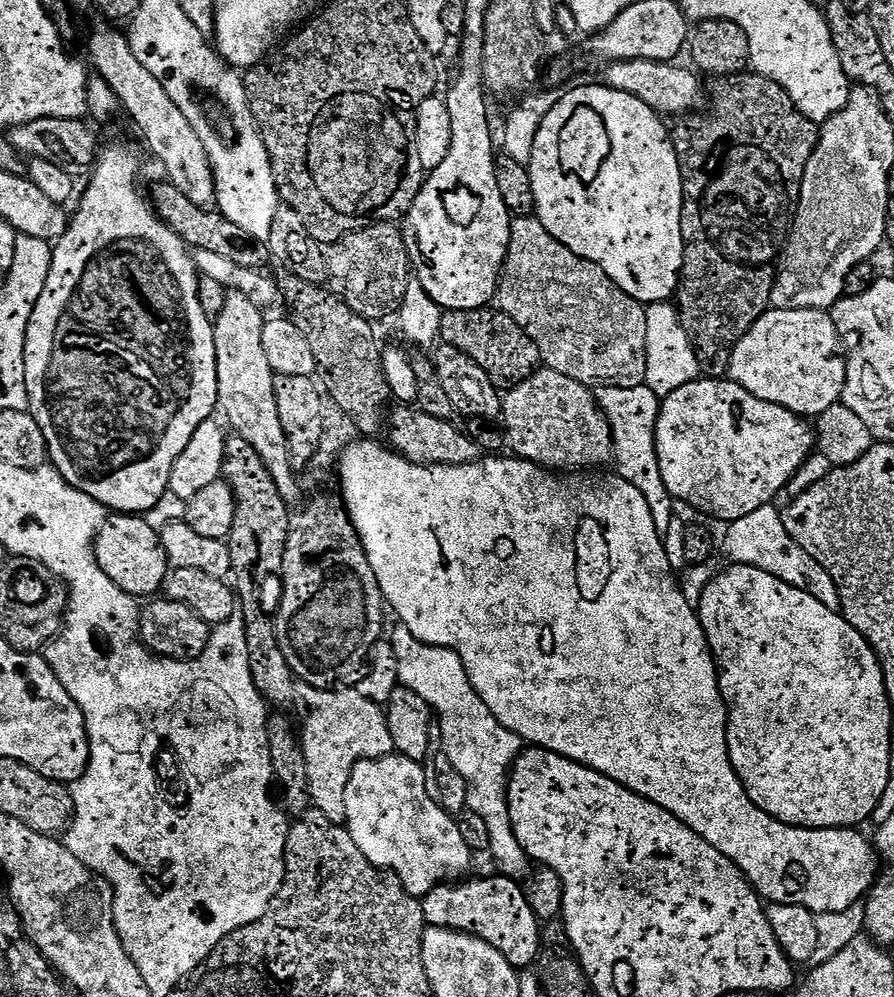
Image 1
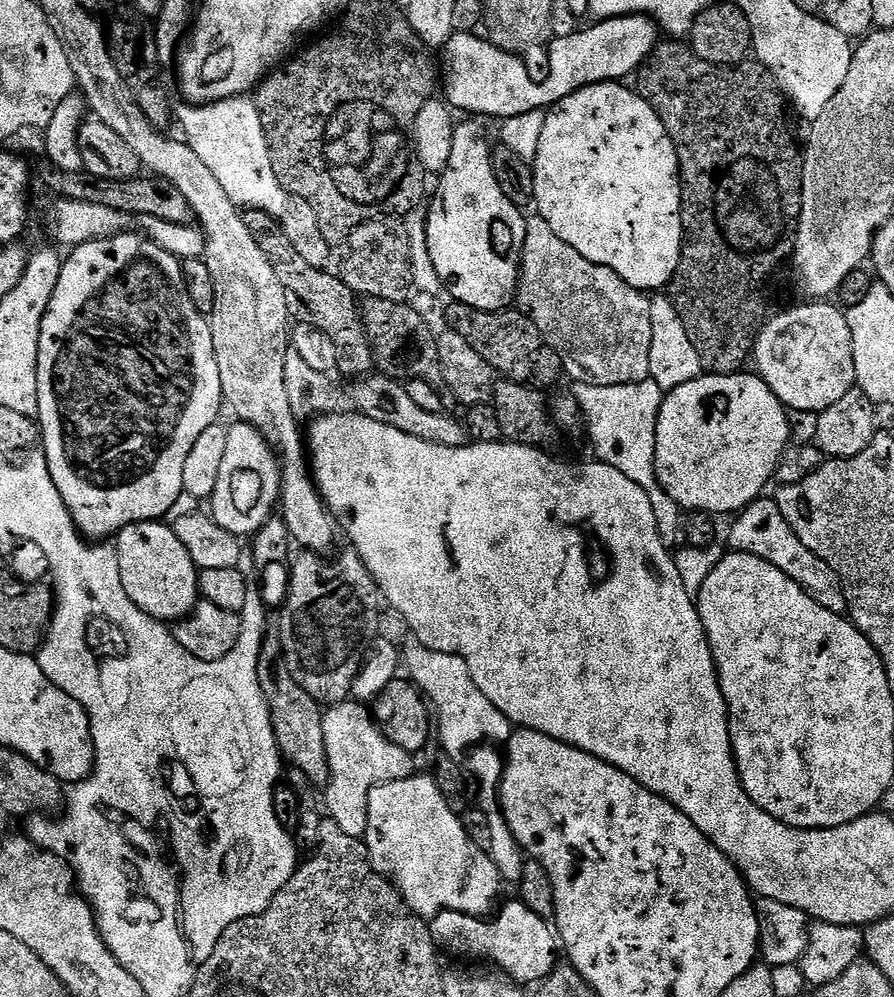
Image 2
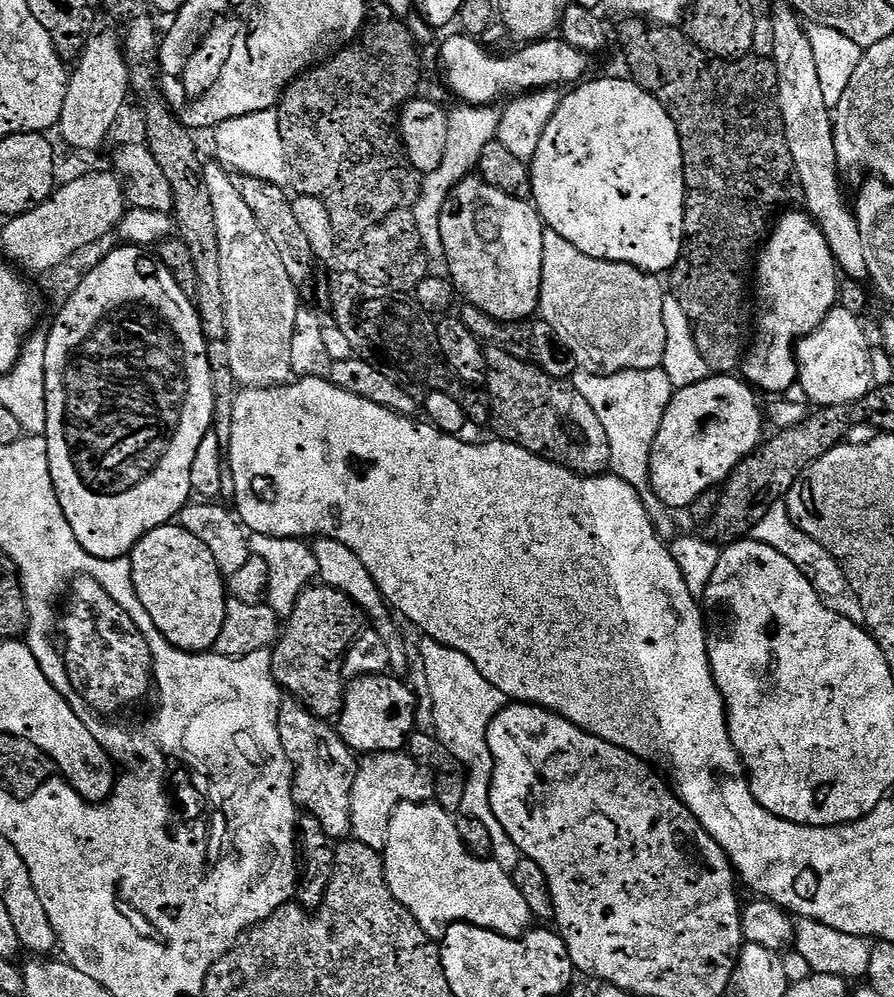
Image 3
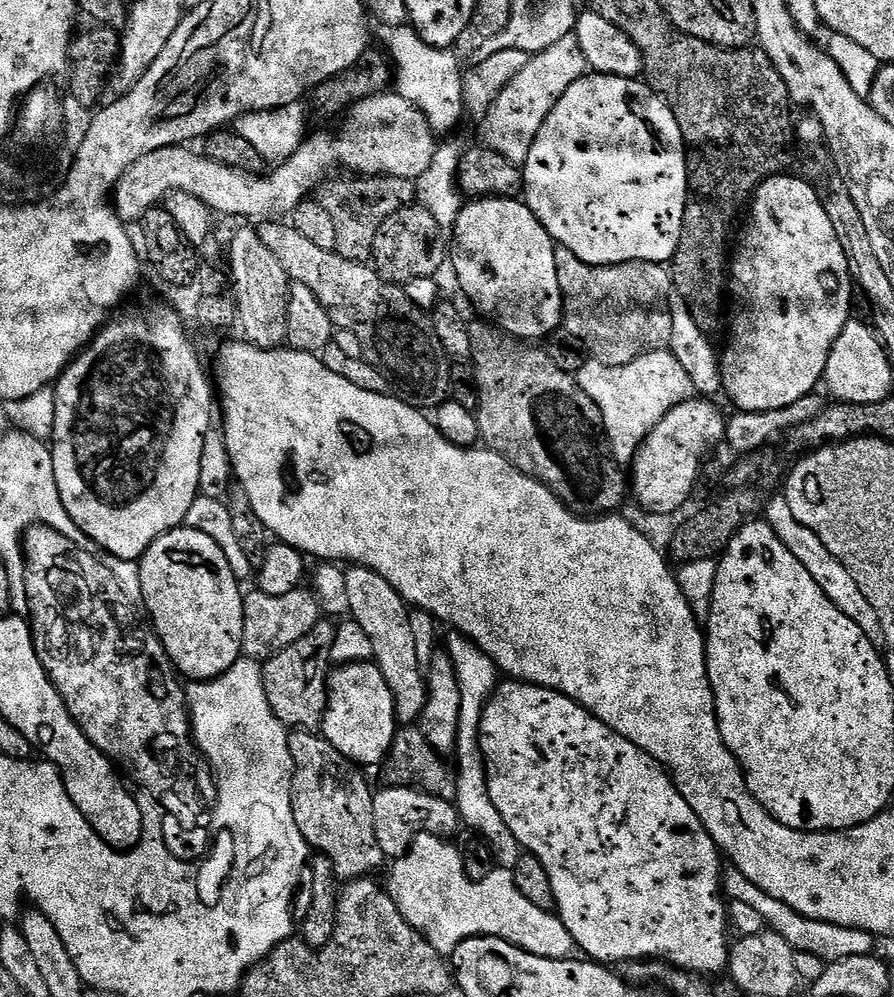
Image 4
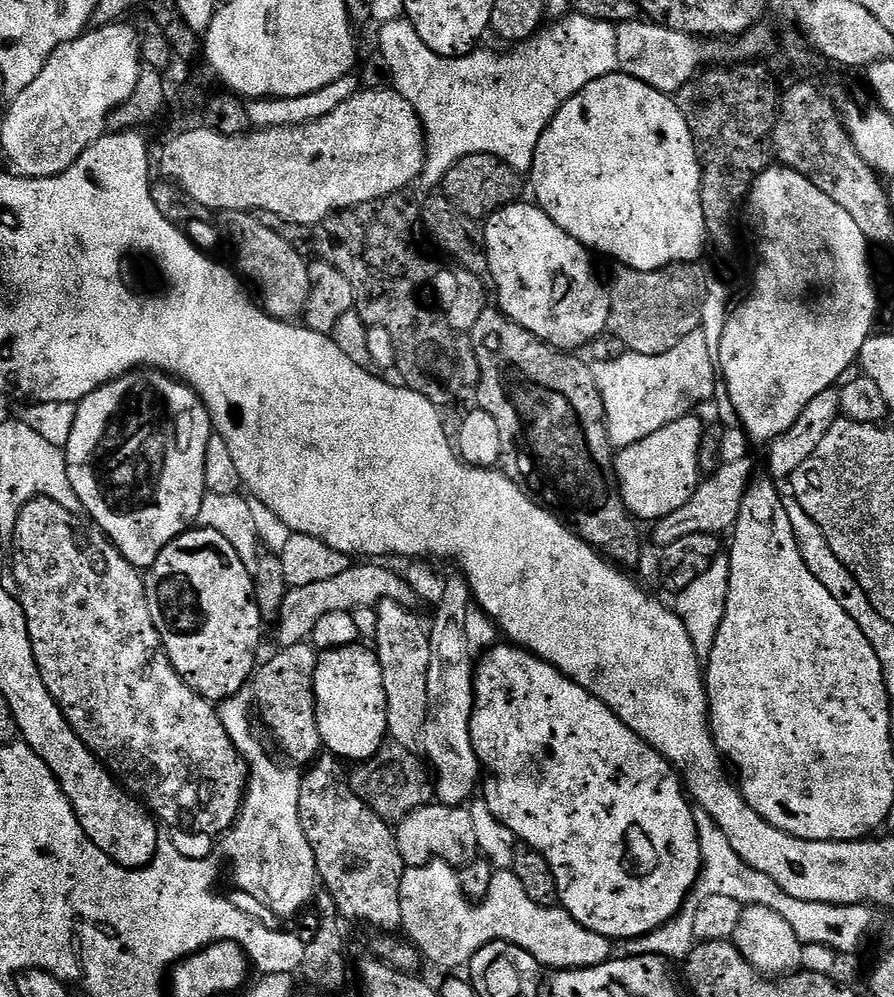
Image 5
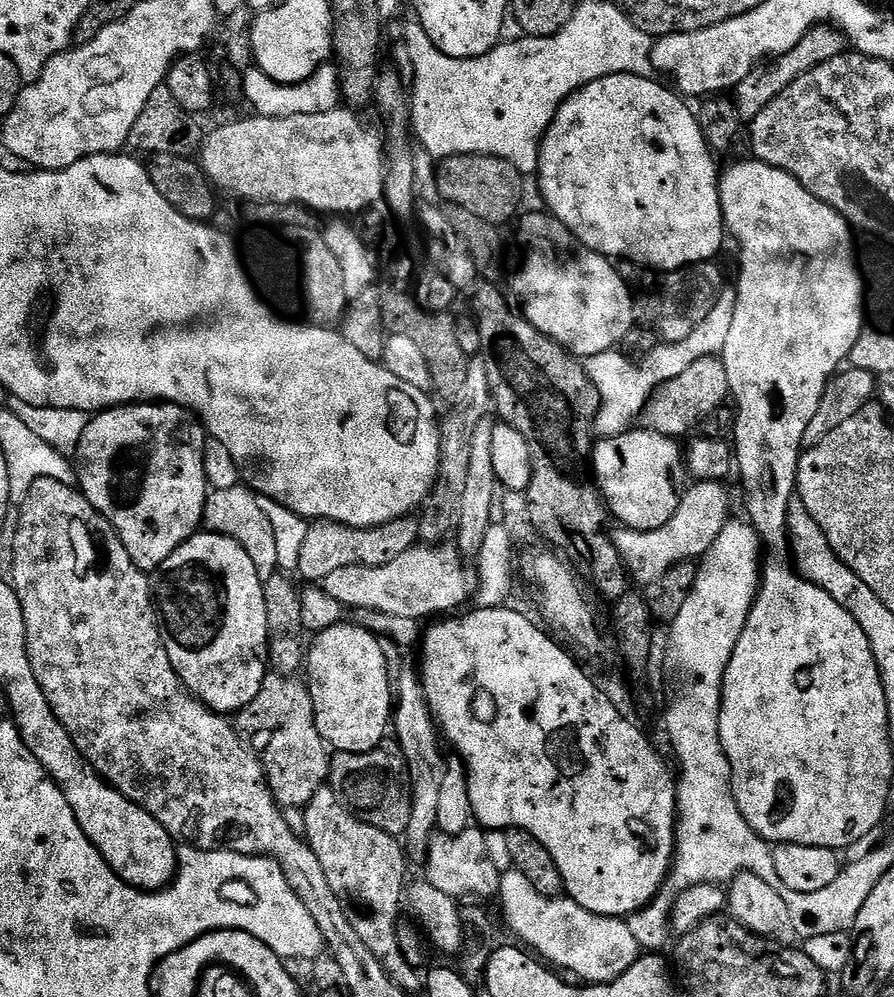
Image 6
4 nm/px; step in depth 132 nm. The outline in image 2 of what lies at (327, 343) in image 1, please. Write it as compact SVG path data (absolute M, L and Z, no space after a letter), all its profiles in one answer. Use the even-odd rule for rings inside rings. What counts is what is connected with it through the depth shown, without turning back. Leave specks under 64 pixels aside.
M249 211L243 215L246 226L252 231L256 241L260 244L260 249L264 255L272 261L273 268L279 272L280 285L286 298L289 317L293 321L301 324L308 324L316 328L323 334L329 335L337 345L337 369L339 374L350 376L349 378L359 378L369 375L373 371L374 361L372 359L372 347L368 345L368 335L364 329L361 309L358 307L358 296L344 284L343 281L334 277L331 271L325 269L314 269L299 256L298 250L287 240L279 223L267 212Z

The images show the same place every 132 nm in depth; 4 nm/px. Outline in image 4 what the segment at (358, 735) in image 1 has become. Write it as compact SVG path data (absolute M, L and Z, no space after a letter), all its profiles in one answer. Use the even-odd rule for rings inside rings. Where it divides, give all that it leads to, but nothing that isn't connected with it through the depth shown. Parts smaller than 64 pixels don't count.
M384 786L381 789L381 792L379 789L373 795L372 801L374 802L374 834L378 838L378 844L382 846L385 857L399 858L407 854L414 835L412 824L417 824L417 829L433 832L436 836L445 838L451 837L461 827L460 814L453 801L432 796L429 792L420 792L416 788Z

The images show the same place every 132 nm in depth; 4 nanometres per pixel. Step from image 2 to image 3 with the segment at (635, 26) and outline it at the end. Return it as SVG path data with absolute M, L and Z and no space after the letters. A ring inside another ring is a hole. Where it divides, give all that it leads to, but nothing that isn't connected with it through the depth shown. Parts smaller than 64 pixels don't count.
M467 34L452 36L440 48L444 80L465 105L495 105L507 92L523 94L541 88L559 89L560 84L575 86L589 75L589 53L570 46L562 38L549 38L525 43L509 56L495 56L479 39Z

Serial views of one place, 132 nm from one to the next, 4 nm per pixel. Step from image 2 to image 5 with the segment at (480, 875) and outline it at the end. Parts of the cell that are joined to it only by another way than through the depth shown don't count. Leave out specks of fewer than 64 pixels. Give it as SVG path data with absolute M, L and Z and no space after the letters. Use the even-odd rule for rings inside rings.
M435 858L429 864L404 869L400 891L402 928L403 931L408 931L407 939L414 945L417 953L423 959L425 956L430 963L437 964L440 968L463 969L475 952L495 940L505 940L526 950L539 964L545 964L547 968L593 968L612 959L613 941L579 924L563 907L538 906L528 897L526 890L522 890L522 882L518 882L511 870L497 870L486 898L479 902L465 898L458 886L456 874L457 869L453 865Z

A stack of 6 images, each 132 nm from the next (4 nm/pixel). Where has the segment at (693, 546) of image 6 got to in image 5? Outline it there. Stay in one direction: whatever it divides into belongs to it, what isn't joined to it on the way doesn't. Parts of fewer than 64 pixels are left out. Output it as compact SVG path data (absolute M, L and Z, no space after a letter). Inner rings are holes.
M751 459L742 462L721 464L718 471L701 479L692 489L689 498L674 514L663 516L655 521L652 536L660 546L670 542L678 542L678 538L686 538L686 534L728 534L736 527L736 519L744 501L744 491L747 490L753 479ZM725 532L725 533L724 533Z

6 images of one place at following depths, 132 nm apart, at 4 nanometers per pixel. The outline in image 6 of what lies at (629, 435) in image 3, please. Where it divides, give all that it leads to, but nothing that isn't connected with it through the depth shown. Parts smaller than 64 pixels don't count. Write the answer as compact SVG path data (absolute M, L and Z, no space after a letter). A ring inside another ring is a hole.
M725 287L716 297L716 305L714 310L710 310L706 322L699 324L694 334L690 334L690 338L682 338L682 342L673 344L661 343L644 360L633 362L620 350L587 357L588 376L600 391L600 413L596 415L594 428L601 437L621 436L623 432L629 431L631 424L628 423L643 413L648 399L661 384L667 383L672 378L678 378L682 370L694 366L694 362L698 362L704 356L719 357L723 353L726 338L730 335L730 326L734 323L737 293L735 287Z

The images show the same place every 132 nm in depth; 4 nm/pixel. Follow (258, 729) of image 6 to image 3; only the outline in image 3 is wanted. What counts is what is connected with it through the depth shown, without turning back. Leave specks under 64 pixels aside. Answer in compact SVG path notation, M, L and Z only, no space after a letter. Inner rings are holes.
M309 586L296 599L291 612L287 613L279 640L271 649L272 673L277 684L291 699L296 700L303 708L308 708L319 720L335 721L344 708L344 655L348 647L358 638L358 634L366 627L366 616L353 600L336 588L327 586Z

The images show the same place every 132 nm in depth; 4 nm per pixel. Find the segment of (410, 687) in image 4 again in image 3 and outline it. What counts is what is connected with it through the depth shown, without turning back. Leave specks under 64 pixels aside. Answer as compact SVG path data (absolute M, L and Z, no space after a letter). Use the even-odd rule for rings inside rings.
M323 538L317 539L312 544L312 553L318 562L319 579L327 587L336 588L339 592L346 594L359 606L361 612L367 616L371 627L374 628L377 634L381 635L382 642L386 643L386 648L390 655L390 670L397 675L405 675L409 671L411 662L406 642L394 620L395 615L391 607L385 600L384 595L381 594L377 583L374 582L370 570L366 570L366 566L362 566L358 554L354 554L350 550L350 546L342 546L342 542Z

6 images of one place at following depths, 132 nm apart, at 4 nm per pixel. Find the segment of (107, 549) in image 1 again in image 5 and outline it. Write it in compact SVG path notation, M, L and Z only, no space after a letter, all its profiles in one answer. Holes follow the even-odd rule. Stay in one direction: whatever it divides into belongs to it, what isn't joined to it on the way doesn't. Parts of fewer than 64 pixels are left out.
M196 526L184 532L178 538L174 538L174 542L166 545L162 550L162 554L158 554L158 558L152 563L151 568L147 569L144 576L144 589L146 590L146 598L150 606L150 618L154 618L154 626L158 630L160 640L164 643L166 654L170 658L176 673L186 682L186 686L193 688L203 700L209 702L226 701L249 687L250 681L253 679L258 667L256 651L260 648L260 627L262 627L262 621L260 611L256 605L252 573L246 570L246 566L242 566L242 558L238 558L238 553L235 552L234 546L230 546L230 542L226 542L226 538L222 538L222 534L218 534L209 528Z

